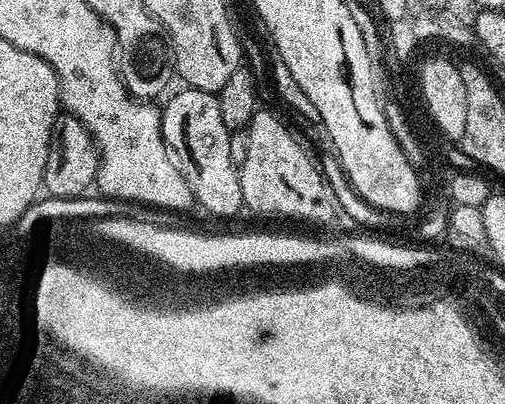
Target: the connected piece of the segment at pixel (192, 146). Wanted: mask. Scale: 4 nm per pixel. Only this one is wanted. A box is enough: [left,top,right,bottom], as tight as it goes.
[161,87,244,217]

